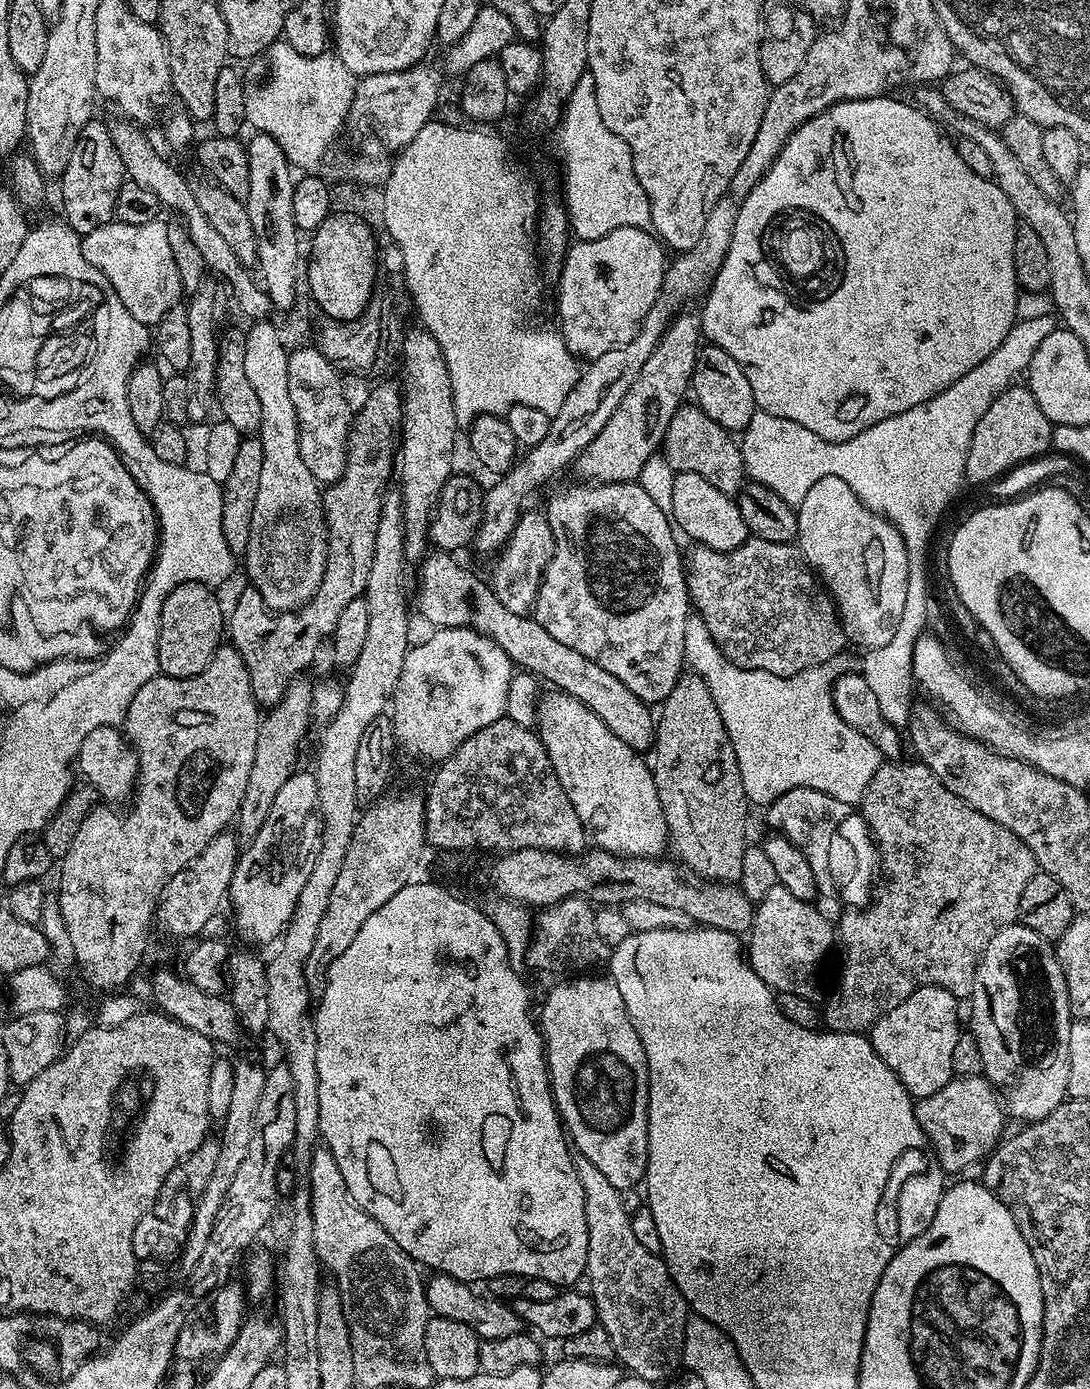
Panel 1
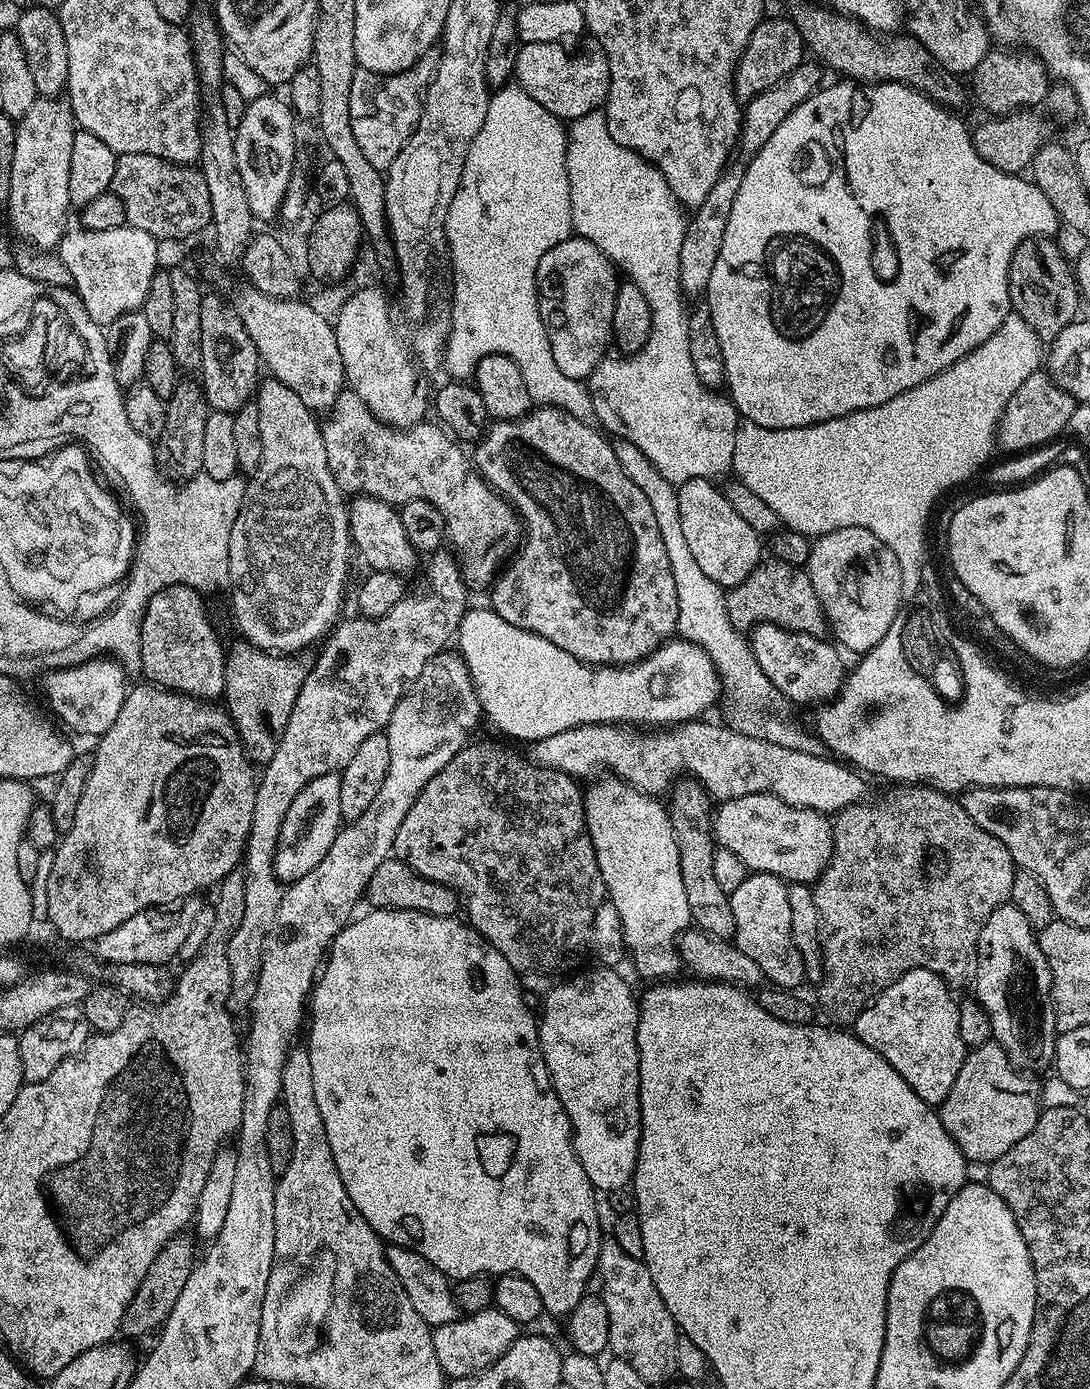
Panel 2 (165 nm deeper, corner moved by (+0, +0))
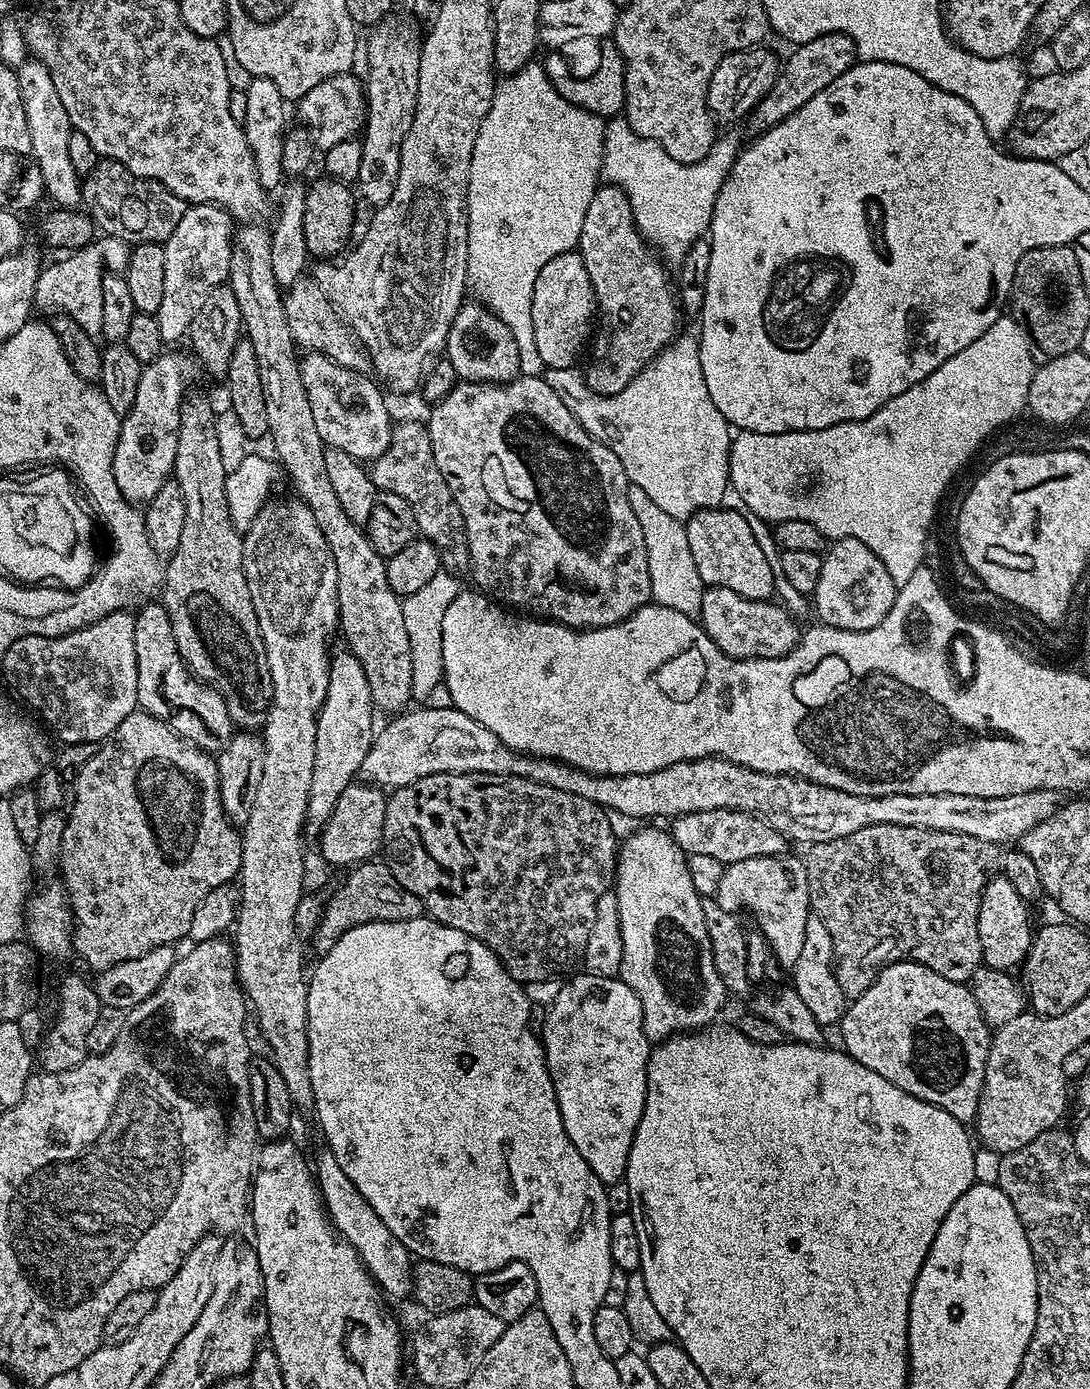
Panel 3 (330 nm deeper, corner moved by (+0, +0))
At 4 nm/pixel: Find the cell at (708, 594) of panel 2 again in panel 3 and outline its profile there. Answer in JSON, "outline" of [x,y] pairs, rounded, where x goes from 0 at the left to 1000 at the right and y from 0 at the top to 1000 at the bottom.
{"outline":[[[577,348],[576,358],[582,373],[585,373],[585,379],[589,379],[589,390],[593,390],[598,432],[630,443],[641,444],[648,421],[640,413],[640,407],[637,407],[637,399],[633,399],[633,387],[629,387],[628,375],[611,370],[611,367],[606,366],[592,356],[589,350]]]}

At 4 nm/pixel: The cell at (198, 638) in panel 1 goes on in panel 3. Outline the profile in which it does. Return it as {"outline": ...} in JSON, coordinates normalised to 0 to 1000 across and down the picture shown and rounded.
{"outline":[[[136,433],[128,440],[124,441],[123,448],[123,474],[127,474],[126,508],[141,517],[152,519],[179,539],[200,543],[215,529],[211,511],[207,511],[204,500],[180,489],[169,479],[167,471],[163,471],[160,454],[156,451],[156,442],[152,442],[150,434]]]}

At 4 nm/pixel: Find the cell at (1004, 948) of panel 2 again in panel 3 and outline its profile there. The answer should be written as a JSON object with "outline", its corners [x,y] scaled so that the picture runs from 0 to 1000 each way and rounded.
{"outline":[[[920,629],[911,630],[907,633],[897,655],[897,672],[903,685],[902,693],[906,696],[928,700],[939,695],[949,673],[948,666],[943,666],[943,654],[944,649],[931,642],[930,638],[923,635]]]}

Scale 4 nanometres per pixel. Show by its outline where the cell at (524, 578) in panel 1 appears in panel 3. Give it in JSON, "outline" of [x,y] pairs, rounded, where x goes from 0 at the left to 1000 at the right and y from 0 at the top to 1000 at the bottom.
{"outline":[[[371,302],[368,305],[366,303],[361,307],[358,321],[346,331],[340,332],[339,342],[346,353],[365,356],[365,359],[372,359],[372,361],[376,361],[384,385],[404,397],[406,411],[416,413],[430,411],[429,385],[426,384],[426,374],[398,333],[394,312],[386,303],[385,305],[382,302]]]}

